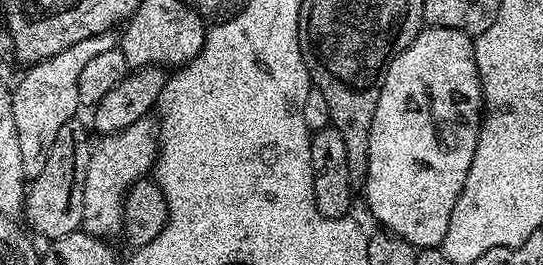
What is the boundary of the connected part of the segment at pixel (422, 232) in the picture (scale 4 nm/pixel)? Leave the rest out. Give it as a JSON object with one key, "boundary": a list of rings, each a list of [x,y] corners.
{"boundary":[[[432,26],[423,29],[422,33],[415,36],[412,44],[404,48],[390,61],[386,75],[382,77],[380,88],[380,100],[376,100],[376,116],[372,116],[372,132],[368,136],[368,168],[364,179],[366,186],[366,206],[370,214],[379,222],[379,227],[385,228],[389,233],[397,234],[405,242],[409,242],[415,248],[438,248],[444,240],[444,232],[448,232],[448,220],[452,220],[452,208],[456,208],[456,200],[464,188],[464,180],[468,180],[468,172],[472,168],[472,156],[476,152],[478,143],[478,131],[482,129],[482,116],[484,103],[482,100],[482,81],[476,68],[476,56],[474,55],[474,38],[469,34]]]}

